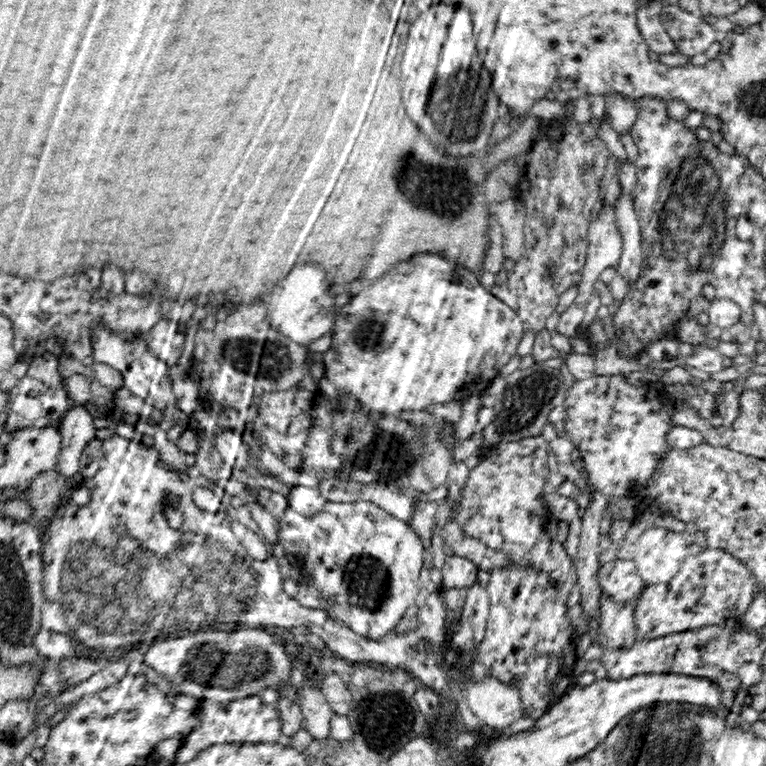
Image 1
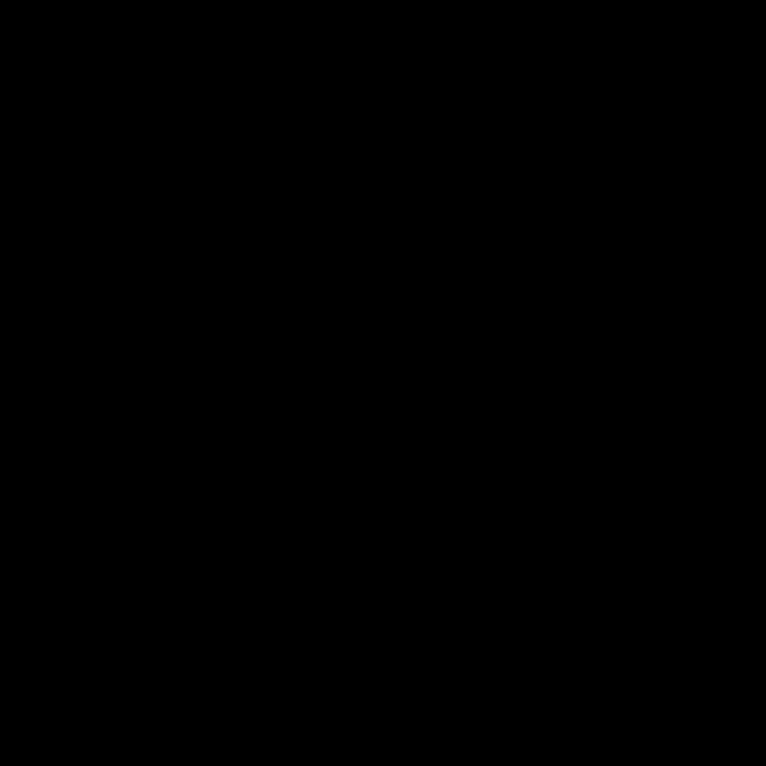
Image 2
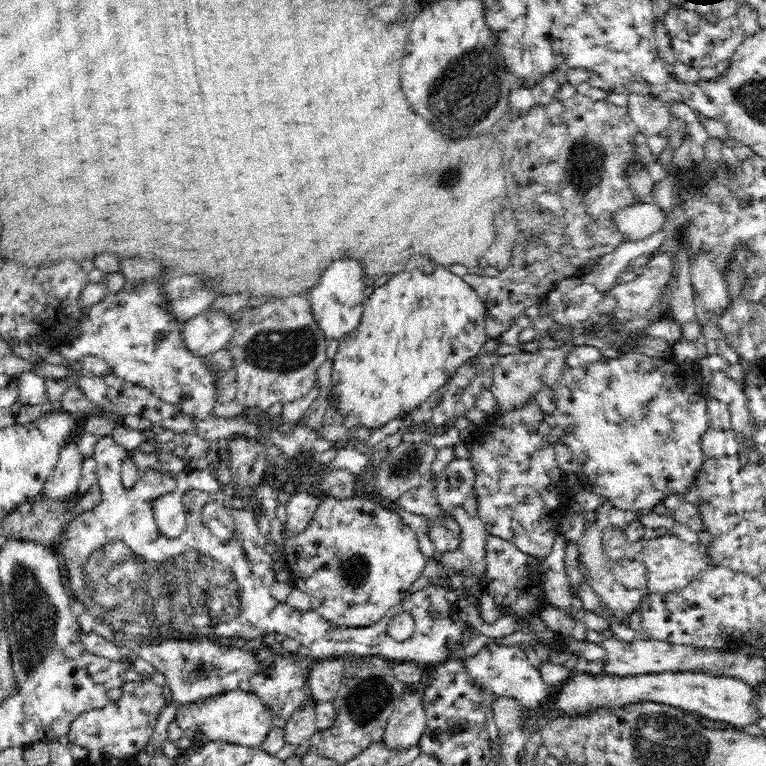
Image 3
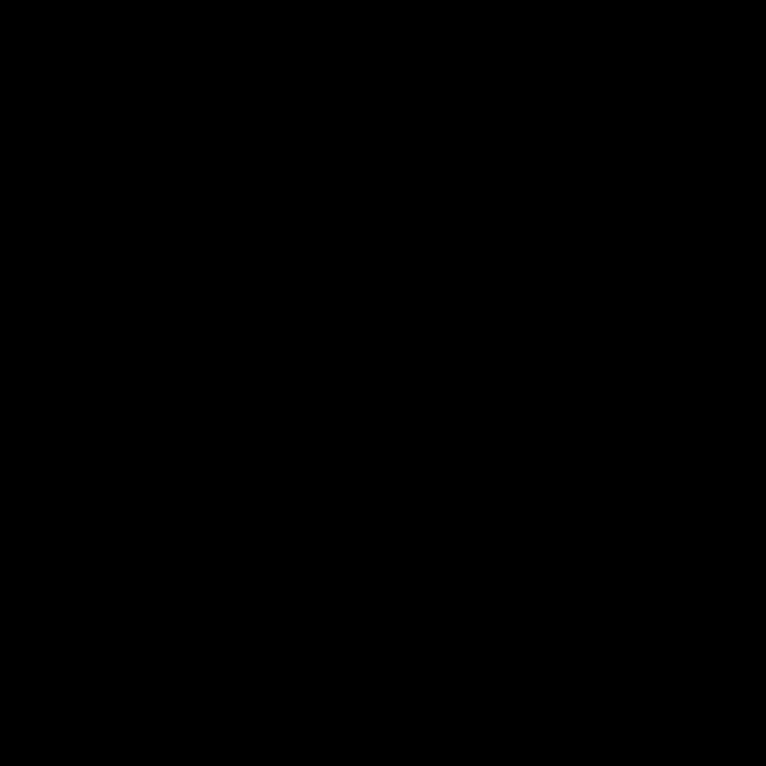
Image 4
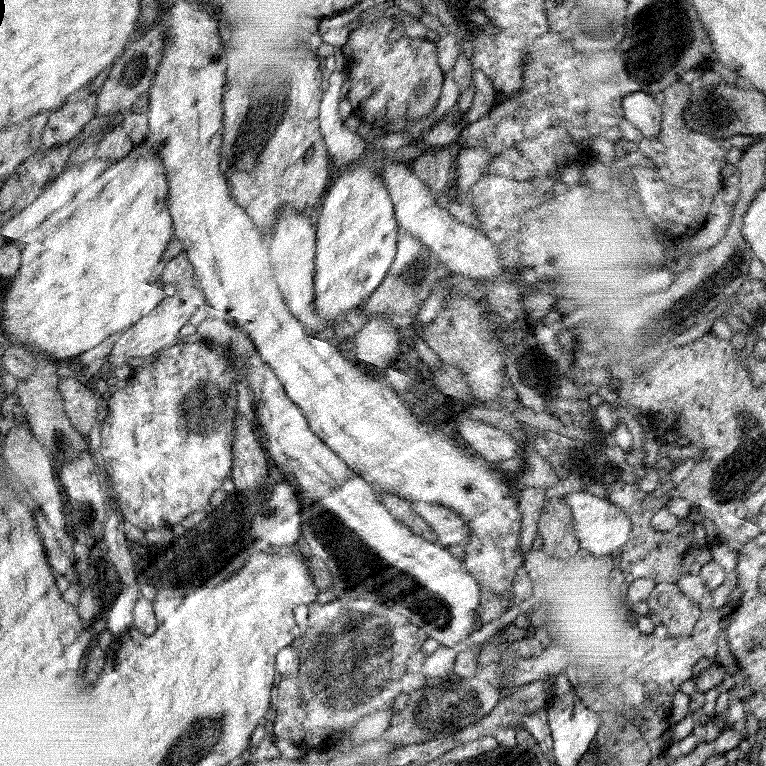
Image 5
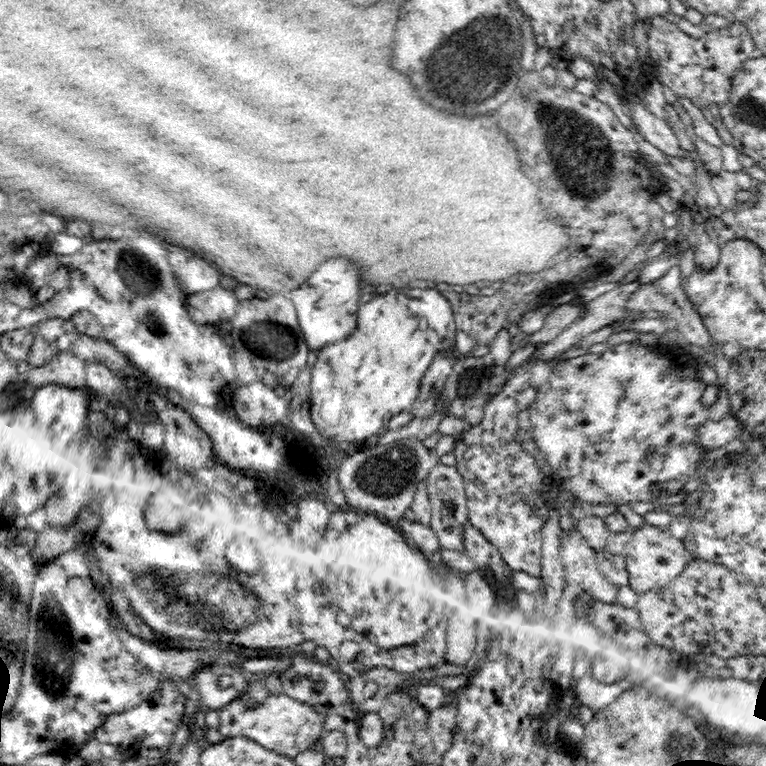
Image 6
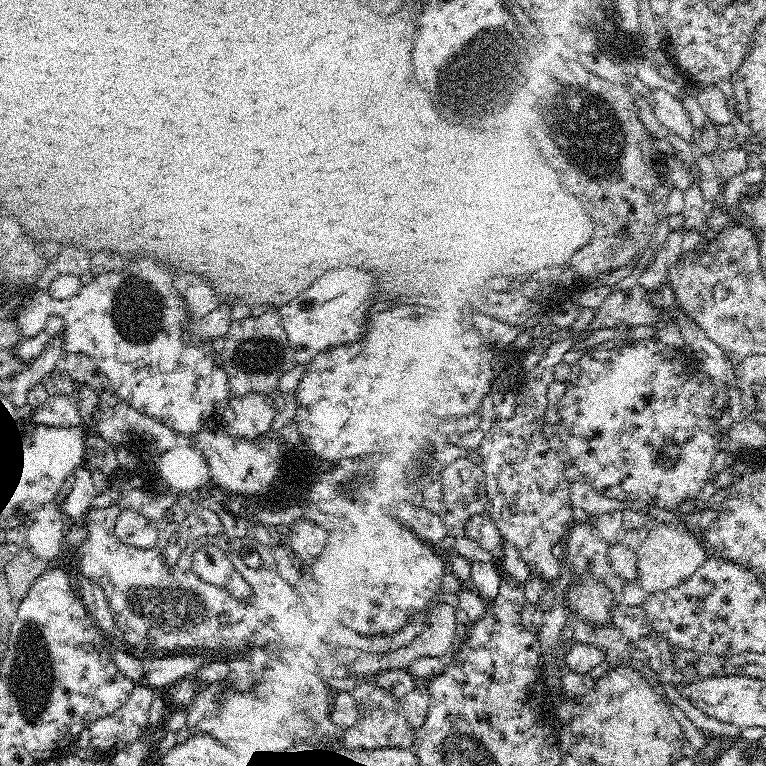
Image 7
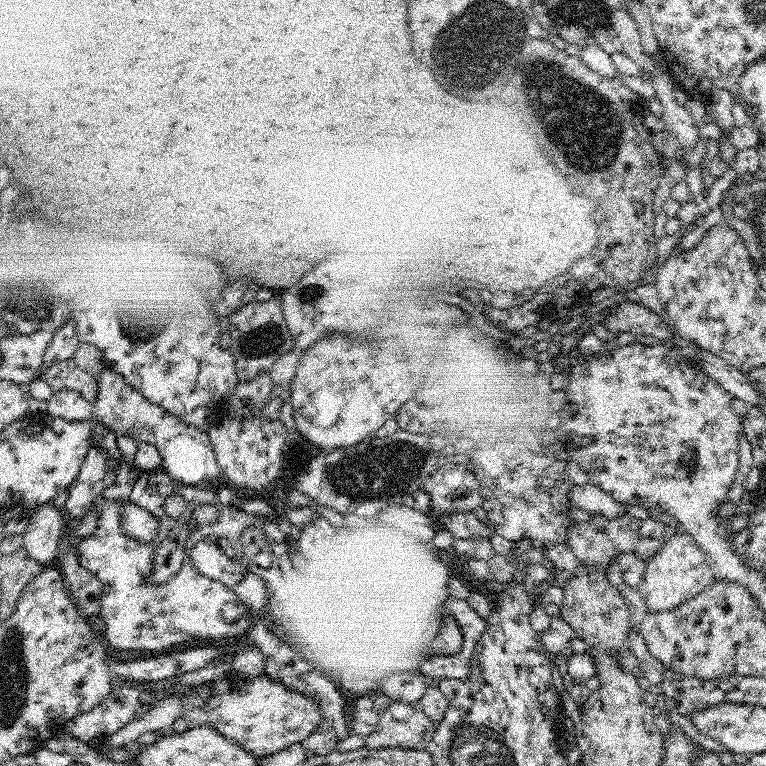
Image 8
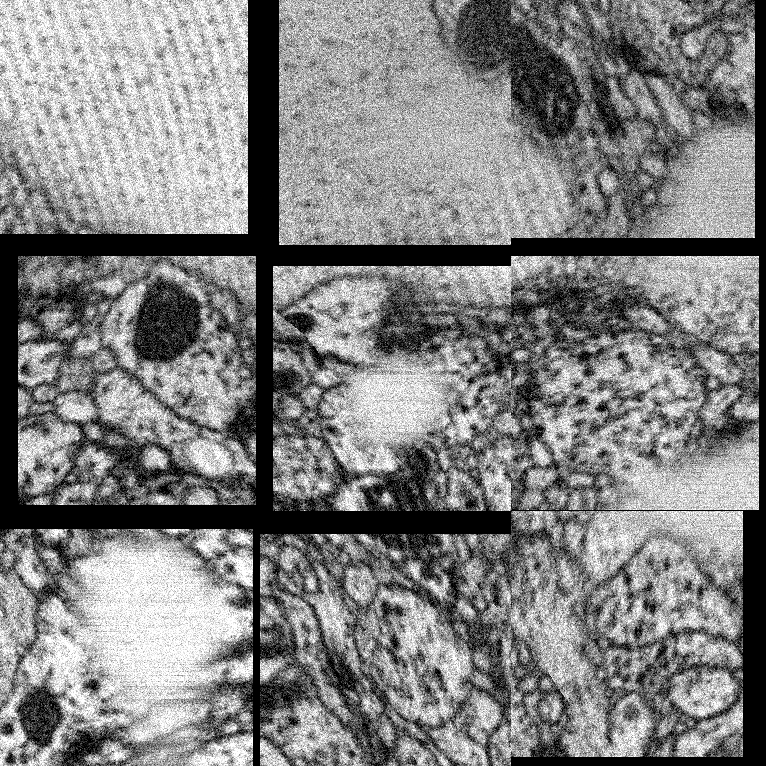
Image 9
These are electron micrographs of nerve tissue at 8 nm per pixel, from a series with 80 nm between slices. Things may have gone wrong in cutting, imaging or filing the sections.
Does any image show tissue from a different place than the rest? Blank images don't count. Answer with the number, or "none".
5

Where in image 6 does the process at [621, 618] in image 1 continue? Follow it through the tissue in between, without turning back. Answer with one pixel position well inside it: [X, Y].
[580, 560]

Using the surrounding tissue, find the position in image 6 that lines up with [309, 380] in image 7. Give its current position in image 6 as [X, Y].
[316, 369]

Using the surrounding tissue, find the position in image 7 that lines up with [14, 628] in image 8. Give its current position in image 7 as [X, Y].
[30, 632]

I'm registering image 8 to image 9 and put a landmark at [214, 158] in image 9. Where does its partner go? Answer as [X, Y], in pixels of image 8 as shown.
[236, 178]

